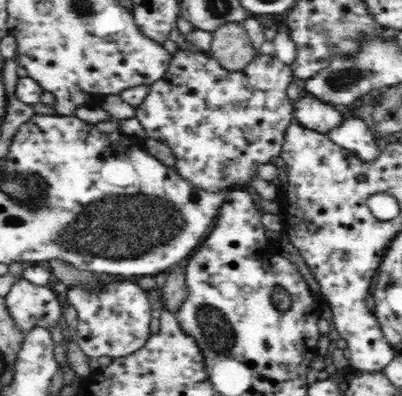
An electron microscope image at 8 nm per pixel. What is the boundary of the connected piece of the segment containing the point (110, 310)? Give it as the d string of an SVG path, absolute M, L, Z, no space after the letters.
M130 281L108 283L100 291L94 287L73 286L66 290L69 303L78 311L78 338L75 342L89 359L120 359L144 348L150 338L154 311L142 289Z

